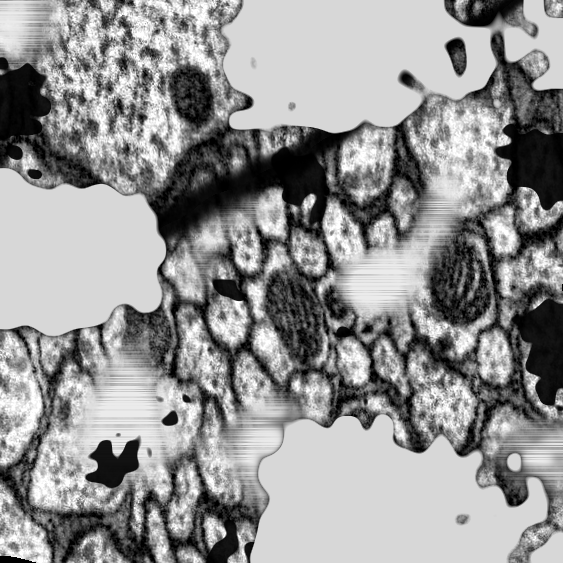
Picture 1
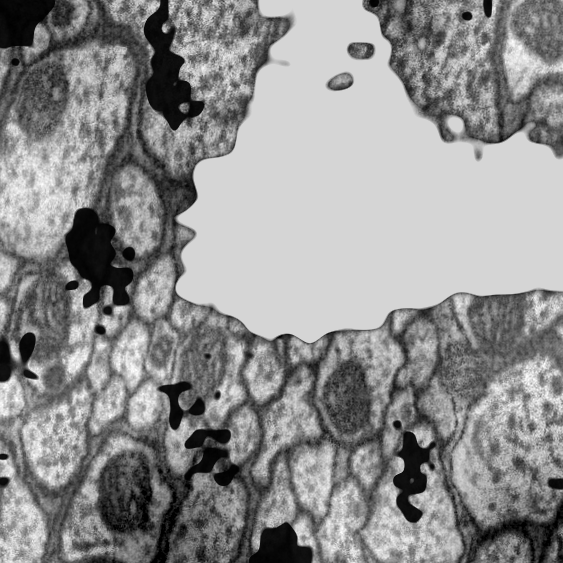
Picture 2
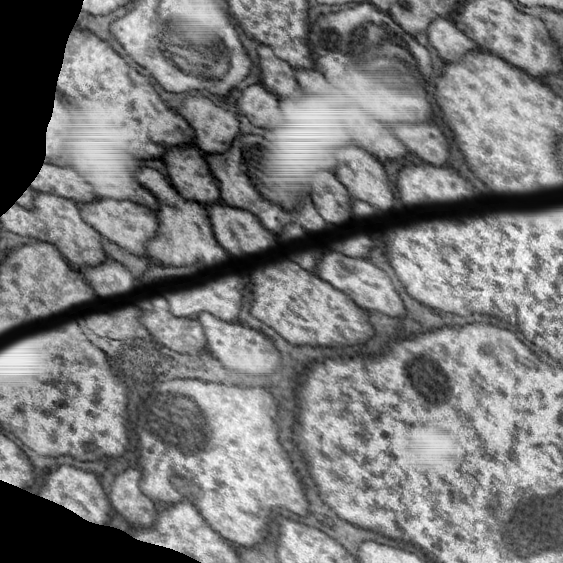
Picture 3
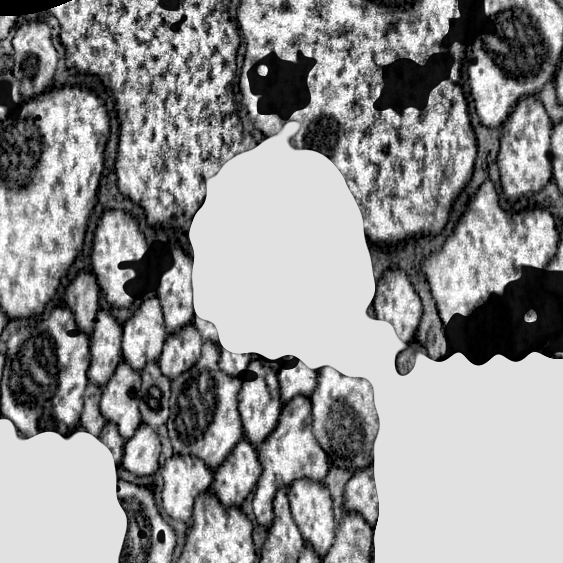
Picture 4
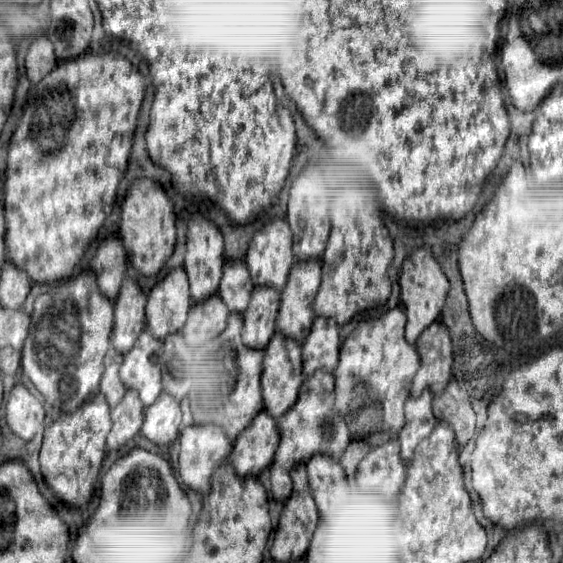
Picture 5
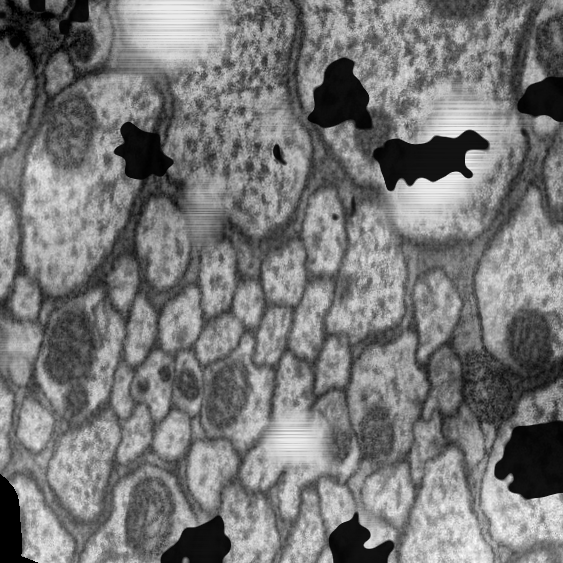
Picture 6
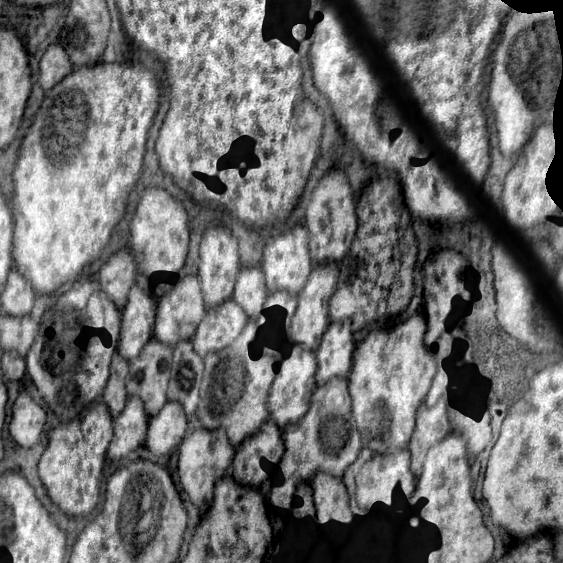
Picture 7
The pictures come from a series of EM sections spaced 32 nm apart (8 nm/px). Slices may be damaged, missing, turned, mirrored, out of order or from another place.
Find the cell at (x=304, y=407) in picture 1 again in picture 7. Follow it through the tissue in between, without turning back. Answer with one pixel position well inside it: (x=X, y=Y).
(x=205, y=457)

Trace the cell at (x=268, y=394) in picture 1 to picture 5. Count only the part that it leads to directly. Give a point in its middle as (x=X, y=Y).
(x=253, y=451)

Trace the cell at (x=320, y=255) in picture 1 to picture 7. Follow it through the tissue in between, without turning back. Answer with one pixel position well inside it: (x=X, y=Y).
(x=223, y=325)

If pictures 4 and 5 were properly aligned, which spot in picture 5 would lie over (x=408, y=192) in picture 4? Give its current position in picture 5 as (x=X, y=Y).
(x=438, y=171)

